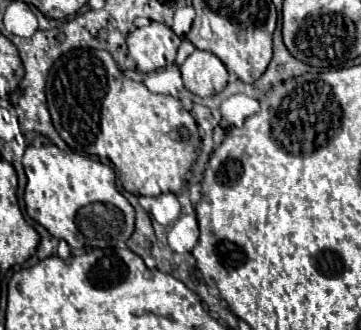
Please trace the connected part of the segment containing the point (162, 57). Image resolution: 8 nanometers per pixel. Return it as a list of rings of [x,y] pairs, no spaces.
[[[150,22],[144,28],[136,28],[128,36],[128,52],[136,60],[136,68],[140,72],[154,72],[156,68],[164,68],[164,66],[174,64],[178,44],[180,44],[180,38],[166,24],[158,24],[158,22]]]

